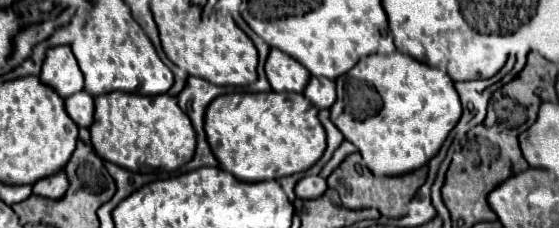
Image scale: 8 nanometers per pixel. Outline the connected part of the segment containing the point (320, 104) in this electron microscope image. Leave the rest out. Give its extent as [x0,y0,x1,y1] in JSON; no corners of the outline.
[304,77,336,109]

